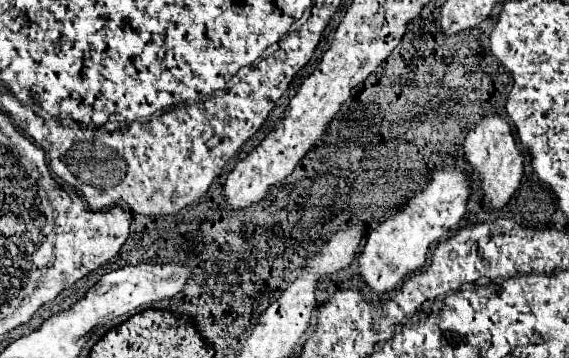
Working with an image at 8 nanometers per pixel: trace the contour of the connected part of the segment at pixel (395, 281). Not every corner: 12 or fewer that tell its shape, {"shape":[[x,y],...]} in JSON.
{"shape":[[434,171],[368,233],[356,261],[372,295],[424,267],[462,219],[470,183]]}

